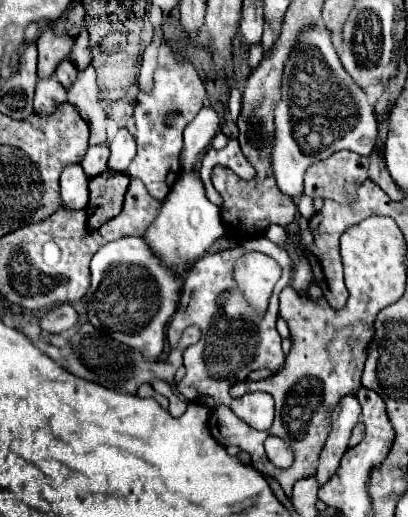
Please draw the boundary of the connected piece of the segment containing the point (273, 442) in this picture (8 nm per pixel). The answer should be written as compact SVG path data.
M267 436L267 440L265 440L265 452L267 452L267 458L277 468L289 468L293 464L291 446L287 446L285 440L279 438L279 436Z

